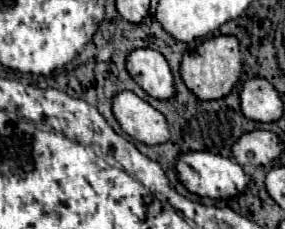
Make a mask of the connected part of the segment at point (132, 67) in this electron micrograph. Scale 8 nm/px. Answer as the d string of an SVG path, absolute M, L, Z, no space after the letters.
M134 49L126 57L130 77L154 99L170 99L174 93L172 71L160 51Z

